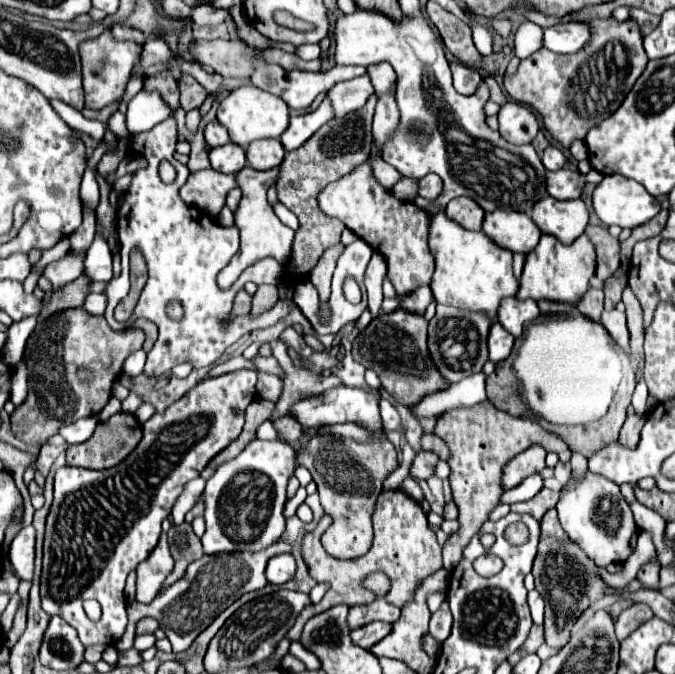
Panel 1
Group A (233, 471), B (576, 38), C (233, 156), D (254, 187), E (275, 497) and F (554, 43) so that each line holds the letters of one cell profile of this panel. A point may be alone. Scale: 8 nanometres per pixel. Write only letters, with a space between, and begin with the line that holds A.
A E
B F
C
D

